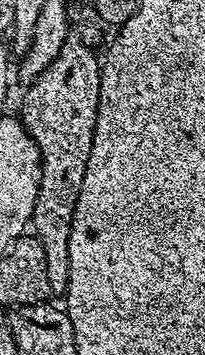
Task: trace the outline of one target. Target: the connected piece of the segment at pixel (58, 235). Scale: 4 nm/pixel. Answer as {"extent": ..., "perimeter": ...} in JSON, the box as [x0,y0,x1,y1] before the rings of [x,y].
{"extent":[18,36,102,298],"perimeter":[[[76,36],[69,37],[65,42],[62,52],[58,52],[58,56],[52,63],[44,69],[44,73],[39,78],[31,83],[32,86],[24,94],[24,107],[18,111],[19,117],[22,119],[24,126],[30,132],[30,136],[38,144],[40,149],[40,187],[38,188],[38,200],[34,204],[34,212],[32,213],[32,220],[30,223],[31,229],[34,231],[40,241],[43,242],[46,256],[48,257],[49,266],[49,280],[52,296],[58,298],[63,297],[69,286],[68,280],[68,241],[70,240],[70,232],[72,231],[72,217],[74,216],[74,208],[78,204],[78,192],[82,192],[82,180],[86,176],[86,164],[90,160],[90,148],[94,140],[94,128],[96,127],[96,109],[100,106],[100,68],[102,62],[96,54],[84,42],[79,42]]]}

